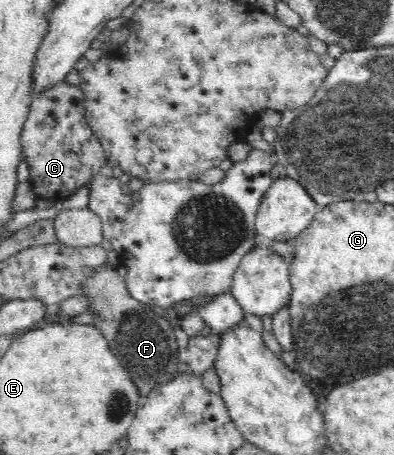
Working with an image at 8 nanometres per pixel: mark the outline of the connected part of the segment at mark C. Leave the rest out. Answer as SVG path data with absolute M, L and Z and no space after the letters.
M66 81L58 83L56 87L38 95L32 100L23 128L21 129L21 155L27 161L32 193L37 199L54 201L68 199L81 187L87 186L89 179L98 174L100 167L108 164L105 161L105 153L97 137L93 135L88 122L84 119L85 99L81 95L79 86L70 85Z

